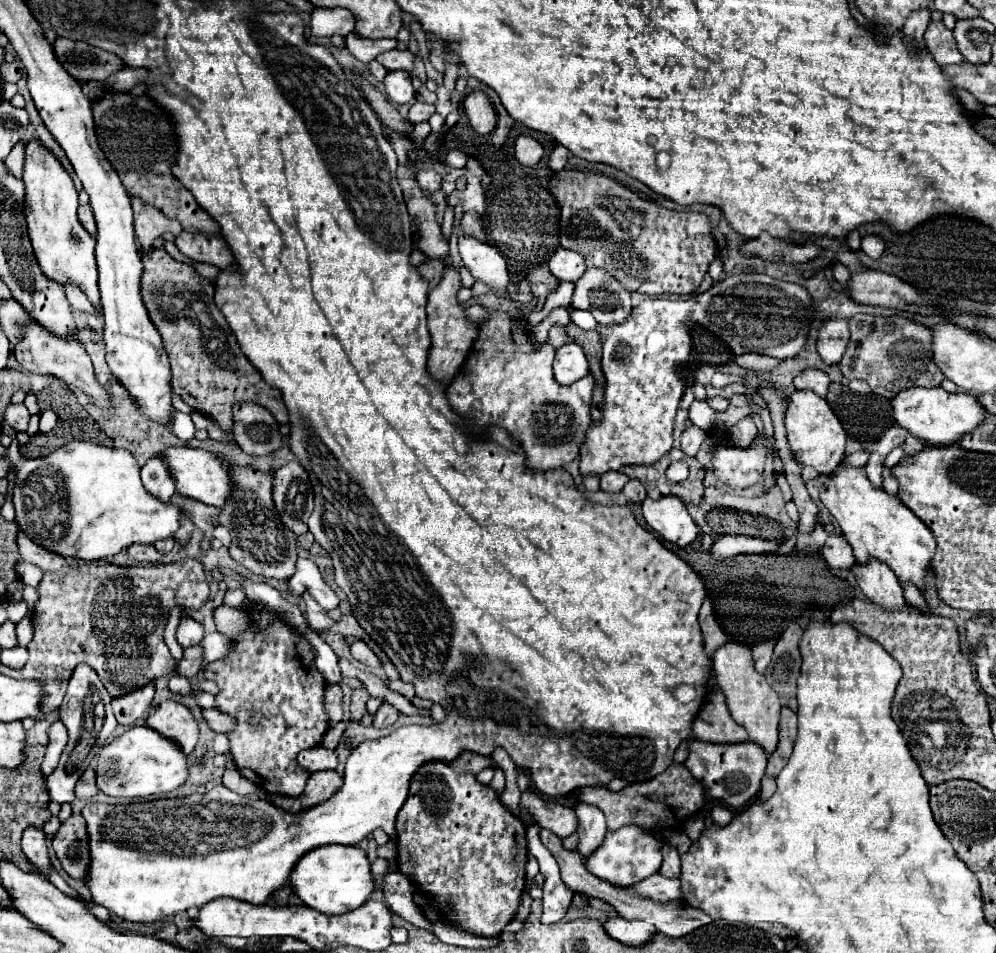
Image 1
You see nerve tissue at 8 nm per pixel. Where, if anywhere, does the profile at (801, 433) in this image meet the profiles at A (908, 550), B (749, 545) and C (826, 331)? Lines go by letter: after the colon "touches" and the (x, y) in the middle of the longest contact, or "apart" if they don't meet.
A: touches (831, 472)
B: apart
C: apart

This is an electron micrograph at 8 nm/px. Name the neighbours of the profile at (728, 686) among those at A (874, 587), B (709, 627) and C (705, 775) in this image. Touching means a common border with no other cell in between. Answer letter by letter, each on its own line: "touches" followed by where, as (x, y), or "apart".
A: apart
B: touches (718, 647)
C: touches (760, 746)

